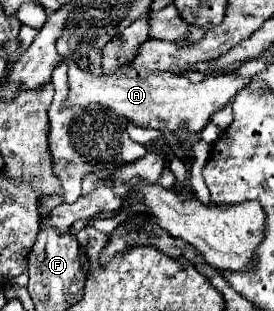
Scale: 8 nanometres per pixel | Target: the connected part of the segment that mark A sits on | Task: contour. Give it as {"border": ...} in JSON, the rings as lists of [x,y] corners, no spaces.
{"border":[[[69,60],[67,66],[69,66],[69,96],[65,100],[65,106],[101,104],[125,116],[129,122],[135,122],[137,126],[157,128],[169,134],[175,134],[181,128],[189,132],[203,130],[211,116],[225,104],[229,104],[231,98],[251,82],[251,78],[221,74],[193,84],[189,82],[189,78],[175,76],[171,72],[139,74],[135,68],[119,66],[109,74],[91,74],[83,72],[75,60]]]}

